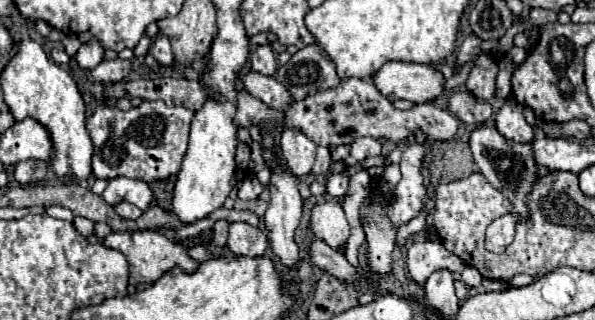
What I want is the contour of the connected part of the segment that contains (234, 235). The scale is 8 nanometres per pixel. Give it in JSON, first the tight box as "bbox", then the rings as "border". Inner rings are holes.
{"bbox":[228,222,268,256],"border":[[[246,222],[230,224],[228,248],[234,256],[262,256],[266,252],[268,238],[260,228],[254,228]]]}

